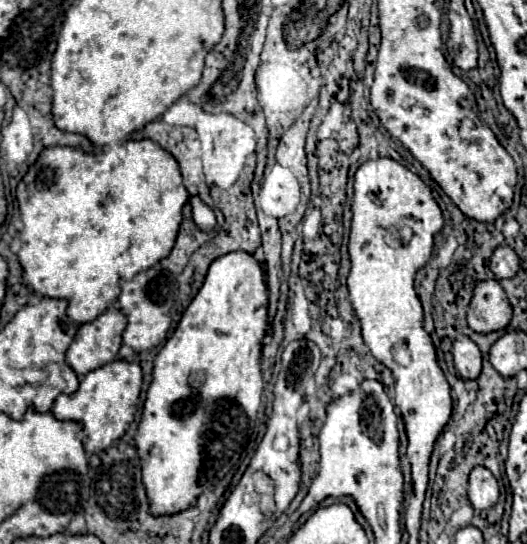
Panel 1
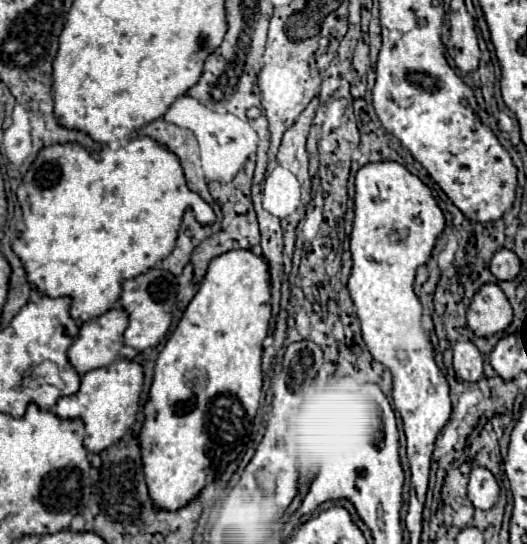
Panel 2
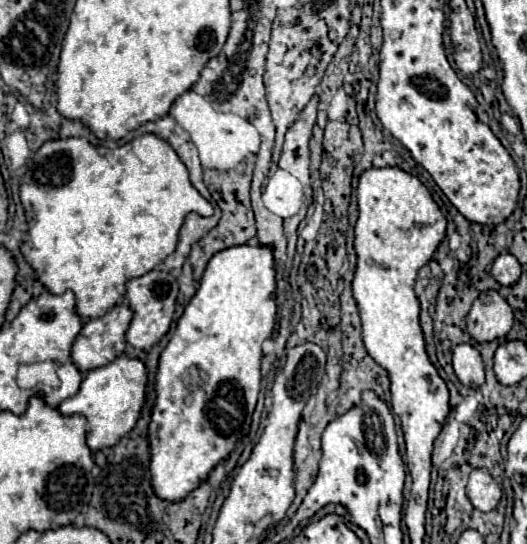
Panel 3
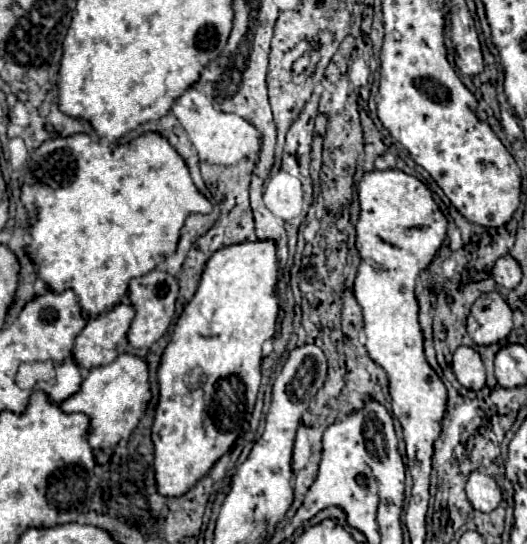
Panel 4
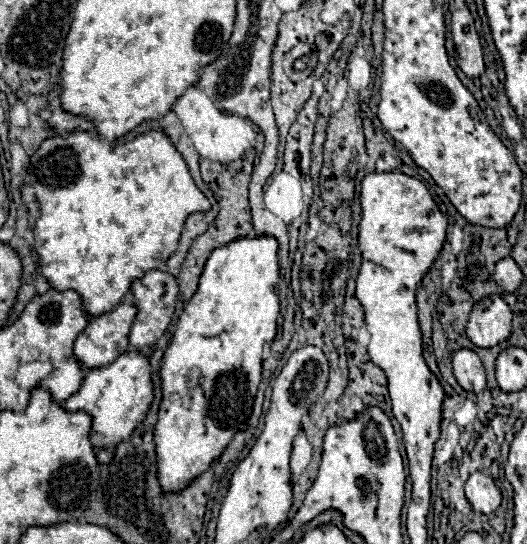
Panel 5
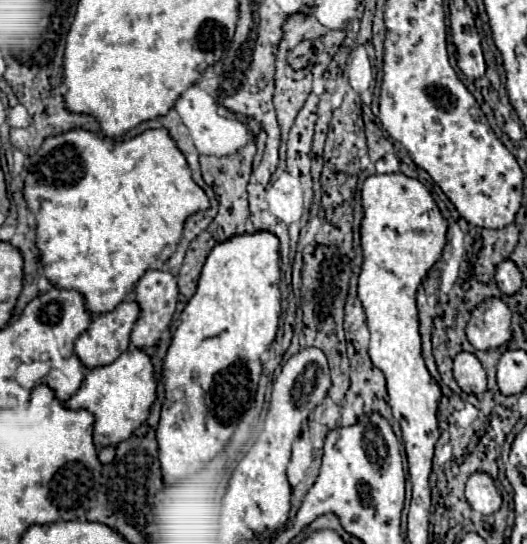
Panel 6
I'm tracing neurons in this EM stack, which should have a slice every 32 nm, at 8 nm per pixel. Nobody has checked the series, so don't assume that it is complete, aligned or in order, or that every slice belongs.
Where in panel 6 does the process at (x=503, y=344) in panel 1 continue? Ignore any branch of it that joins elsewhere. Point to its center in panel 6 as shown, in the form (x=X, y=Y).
(x=514, y=371)

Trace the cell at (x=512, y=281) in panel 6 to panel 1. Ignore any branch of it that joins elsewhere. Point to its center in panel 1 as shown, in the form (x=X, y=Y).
(x=505, y=264)

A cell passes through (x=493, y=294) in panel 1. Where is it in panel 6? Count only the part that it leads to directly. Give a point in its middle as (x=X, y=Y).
(x=490, y=328)

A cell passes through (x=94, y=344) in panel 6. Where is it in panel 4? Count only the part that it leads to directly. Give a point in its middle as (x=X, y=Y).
(x=105, y=338)

